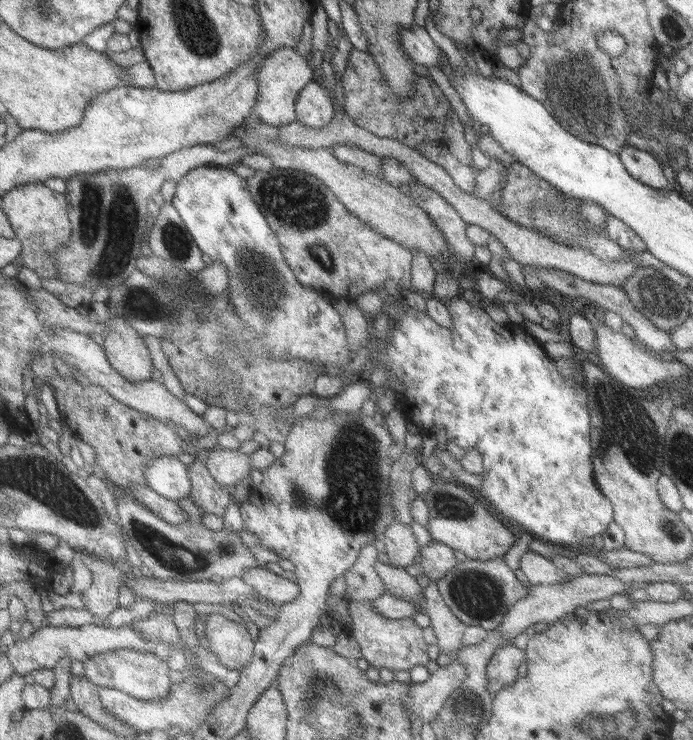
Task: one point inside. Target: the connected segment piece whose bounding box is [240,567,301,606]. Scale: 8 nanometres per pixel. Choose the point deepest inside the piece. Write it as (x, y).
(278, 590)

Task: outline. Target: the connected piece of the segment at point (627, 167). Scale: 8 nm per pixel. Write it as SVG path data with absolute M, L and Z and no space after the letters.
M623 147L616 156L624 170L644 186L654 190L672 190L667 178L663 176L661 166L648 152L633 147Z

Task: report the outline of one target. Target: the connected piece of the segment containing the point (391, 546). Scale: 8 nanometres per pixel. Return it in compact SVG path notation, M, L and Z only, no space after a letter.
M393 521L386 526L381 535L387 555L387 565L404 569L405 566L413 564L415 556L419 552L417 539L413 536L409 524Z

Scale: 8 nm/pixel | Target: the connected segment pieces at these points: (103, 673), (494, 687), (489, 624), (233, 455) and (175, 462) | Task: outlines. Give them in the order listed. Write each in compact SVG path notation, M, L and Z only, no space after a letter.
M115 650L109 653L99 654L84 662L84 676L98 688L113 688L137 698L144 702L152 702L166 698L171 693L171 680L169 680L169 668L167 661L159 659L155 654L137 653L131 650Z
M513 644L496 649L486 665L487 693L490 696L494 696L501 688L510 686L518 678L517 668L521 662L524 662L524 652L516 648Z
M499 557L488 561L467 558L463 562L457 561L445 576L436 580L436 586L445 606L457 620L466 626L479 626L486 632L496 629L505 611L527 595L529 589L515 578L514 571Z
M218 446L209 451L206 465L217 484L229 489L239 482L245 482L253 469L251 455L243 454L239 448L235 450Z
M176 456L157 457L145 469L147 484L157 494L179 502L191 494L193 484L189 478L189 468Z

